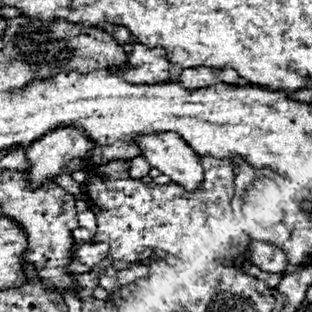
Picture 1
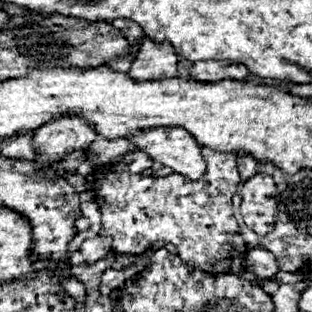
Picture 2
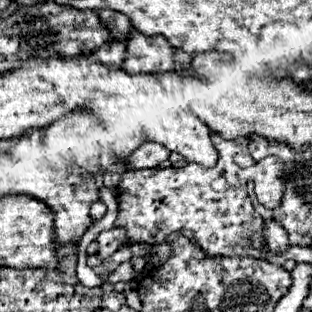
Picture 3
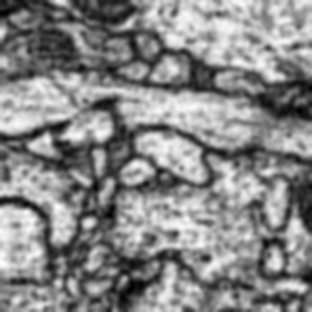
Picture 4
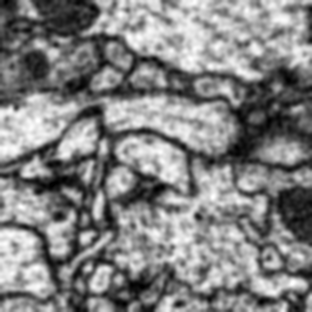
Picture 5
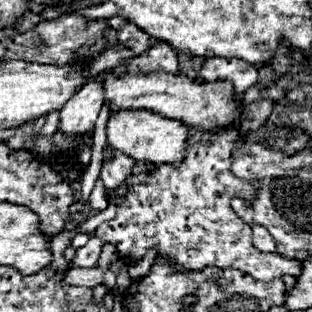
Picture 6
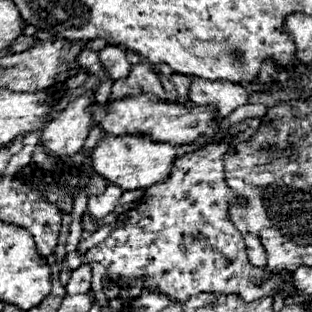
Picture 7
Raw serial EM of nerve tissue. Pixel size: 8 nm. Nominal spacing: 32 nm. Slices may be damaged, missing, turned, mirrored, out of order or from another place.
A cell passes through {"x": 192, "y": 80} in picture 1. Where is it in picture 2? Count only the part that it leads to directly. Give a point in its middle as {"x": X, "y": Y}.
{"x": 203, "y": 71}

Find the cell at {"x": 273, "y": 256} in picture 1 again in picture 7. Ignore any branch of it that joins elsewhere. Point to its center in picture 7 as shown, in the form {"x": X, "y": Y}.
{"x": 256, "y": 253}

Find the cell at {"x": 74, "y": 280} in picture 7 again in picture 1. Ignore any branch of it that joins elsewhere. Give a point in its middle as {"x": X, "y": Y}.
{"x": 89, "y": 254}

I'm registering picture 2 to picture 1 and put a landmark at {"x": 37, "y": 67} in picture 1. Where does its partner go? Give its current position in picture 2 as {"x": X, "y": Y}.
{"x": 38, "y": 62}

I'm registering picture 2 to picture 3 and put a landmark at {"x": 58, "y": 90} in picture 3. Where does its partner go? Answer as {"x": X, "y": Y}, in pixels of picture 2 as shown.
{"x": 55, "y": 92}

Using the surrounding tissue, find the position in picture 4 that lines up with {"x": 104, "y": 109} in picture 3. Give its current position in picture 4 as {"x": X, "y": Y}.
{"x": 117, "y": 111}

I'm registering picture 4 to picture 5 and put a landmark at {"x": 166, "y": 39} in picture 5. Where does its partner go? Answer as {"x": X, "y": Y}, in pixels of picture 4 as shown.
{"x": 197, "y": 29}

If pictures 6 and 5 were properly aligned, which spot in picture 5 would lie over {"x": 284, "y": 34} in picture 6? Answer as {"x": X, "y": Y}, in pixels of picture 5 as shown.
{"x": 281, "y": 52}

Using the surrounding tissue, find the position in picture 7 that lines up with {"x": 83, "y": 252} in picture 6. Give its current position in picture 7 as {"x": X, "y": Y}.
{"x": 77, "y": 277}

